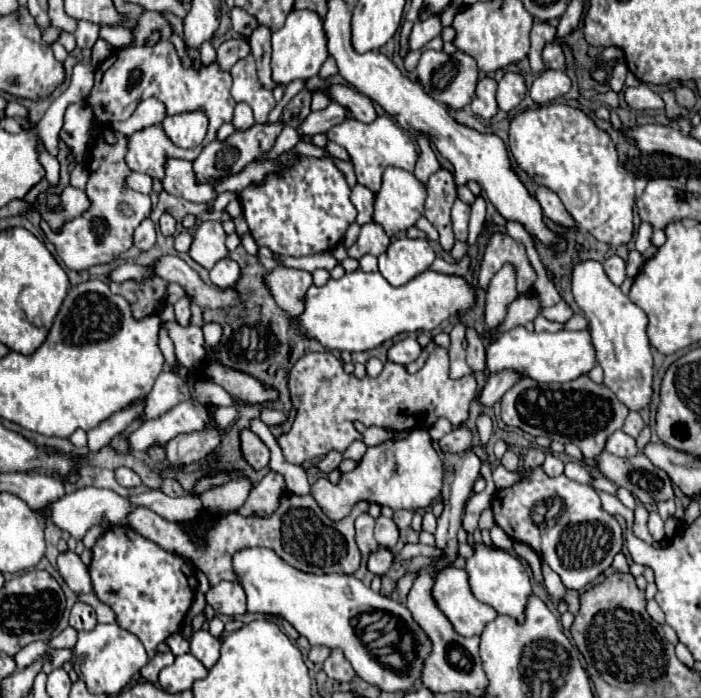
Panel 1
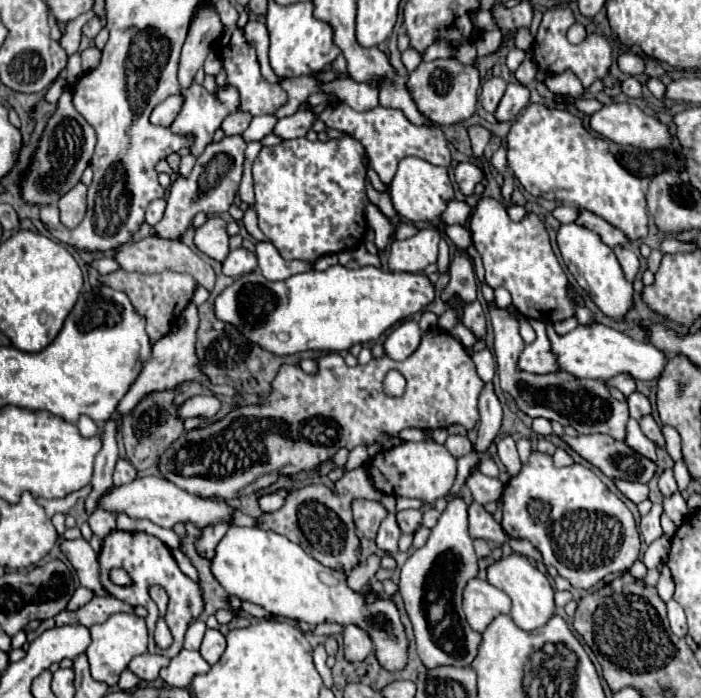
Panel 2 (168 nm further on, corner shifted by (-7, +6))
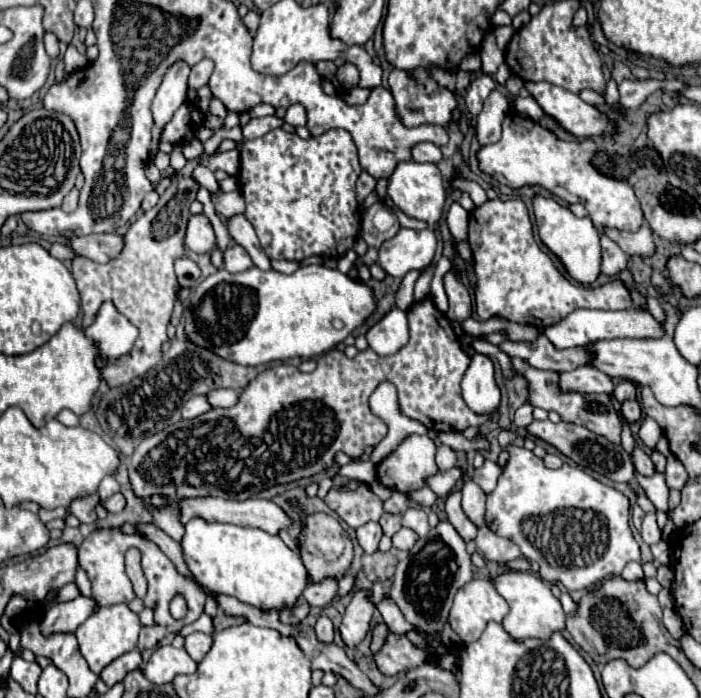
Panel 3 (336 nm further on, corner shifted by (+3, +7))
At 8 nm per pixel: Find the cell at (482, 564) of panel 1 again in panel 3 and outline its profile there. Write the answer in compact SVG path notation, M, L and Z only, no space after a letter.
M508 571L494 581L496 591L508 601L510 613L504 617L502 627L518 641L536 637L536 639L550 639L552 633L562 633L566 629L566 613L560 605L560 601L552 595L550 587L534 573L522 573L522 571Z

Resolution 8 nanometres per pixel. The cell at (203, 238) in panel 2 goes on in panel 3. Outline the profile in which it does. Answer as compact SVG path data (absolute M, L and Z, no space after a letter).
M204 213L190 215L188 229L186 229L186 247L194 253L210 253L216 247L216 235L214 229Z

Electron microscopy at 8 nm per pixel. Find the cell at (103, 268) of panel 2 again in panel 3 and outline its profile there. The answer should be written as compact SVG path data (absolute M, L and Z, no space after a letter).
M58 241L52 243L52 247L48 249L48 253L50 253L52 257L60 259L60 261L64 261L64 259L74 259L74 257L76 257L76 253L72 253L72 249L68 249L68 245L62 245L62 243L58 243Z

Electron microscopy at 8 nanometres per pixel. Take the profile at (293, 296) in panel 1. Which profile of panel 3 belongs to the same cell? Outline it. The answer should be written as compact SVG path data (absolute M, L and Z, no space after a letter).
M234 215L234 217L226 219L226 227L228 227L230 237L248 251L248 255L252 257L252 263L258 269L270 269L270 259L262 251L260 241L256 237L256 231L254 231L252 223L244 215Z

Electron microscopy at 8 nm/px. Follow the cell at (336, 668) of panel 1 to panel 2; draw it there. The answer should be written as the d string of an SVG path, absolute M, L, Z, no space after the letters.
M346 626L342 630L344 638L344 658L348 662L362 662L372 652L372 642L366 638L364 630L358 630L358 626Z

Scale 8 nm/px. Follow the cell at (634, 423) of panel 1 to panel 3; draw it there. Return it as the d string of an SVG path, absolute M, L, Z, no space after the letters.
M620 381L616 387L614 387L614 397L622 403L626 399L636 399L636 385L632 381Z

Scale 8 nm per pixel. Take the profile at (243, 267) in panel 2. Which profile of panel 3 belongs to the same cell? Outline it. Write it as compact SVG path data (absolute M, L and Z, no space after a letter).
M234 245L234 247L228 247L224 253L224 267L230 273L240 273L240 271L246 271L252 267L252 259L244 247Z

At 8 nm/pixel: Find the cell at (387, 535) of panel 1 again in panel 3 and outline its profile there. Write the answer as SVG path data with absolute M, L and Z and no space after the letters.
M368 521L366 525L358 527L356 529L356 539L360 543L360 547L366 551L366 553L374 553L378 549L378 541L382 537L382 529L378 523L374 521Z

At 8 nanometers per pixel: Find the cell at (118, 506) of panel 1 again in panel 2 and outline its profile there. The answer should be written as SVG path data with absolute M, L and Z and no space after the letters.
M142 476L130 484L112 486L104 496L100 496L98 508L112 512L116 516L126 514L130 518L148 518L162 528L172 528L176 522L194 522L198 528L204 528L220 520L230 520L230 512L232 512L226 504L188 494L180 490L176 484L168 482L166 478L158 478L158 476Z

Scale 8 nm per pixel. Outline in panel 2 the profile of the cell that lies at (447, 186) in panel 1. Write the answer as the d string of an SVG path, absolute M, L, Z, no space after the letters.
M456 250L450 264L450 281L445 289L454 289L462 304L468 306L476 300L476 276L470 256L464 250Z

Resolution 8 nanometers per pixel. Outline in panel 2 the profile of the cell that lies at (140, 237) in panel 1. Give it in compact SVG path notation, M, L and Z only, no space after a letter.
M164 198L150 202L150 206L146 210L146 224L156 226L162 220L162 216L164 216L164 208L166 208L166 200Z

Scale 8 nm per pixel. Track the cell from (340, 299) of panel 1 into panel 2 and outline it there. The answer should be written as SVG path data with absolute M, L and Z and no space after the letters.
M338 264L324 272L294 274L282 282L270 282L258 271L240 276L216 298L216 314L238 326L250 342L286 356L304 350L340 352L358 342L374 342L396 322L426 310L434 298L434 284L422 272L396 274L376 266L346 268Z

